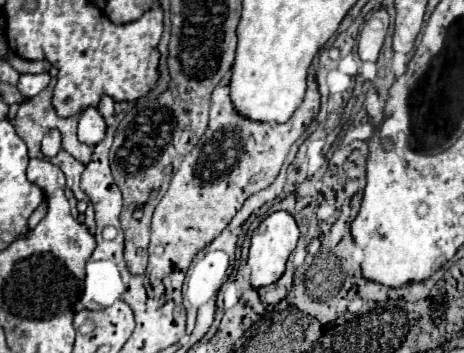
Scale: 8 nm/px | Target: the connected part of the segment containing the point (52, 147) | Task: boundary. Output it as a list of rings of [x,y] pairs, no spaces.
[[[50,130],[44,140],[42,140],[42,154],[46,158],[52,158],[60,152],[60,132],[58,130]]]

